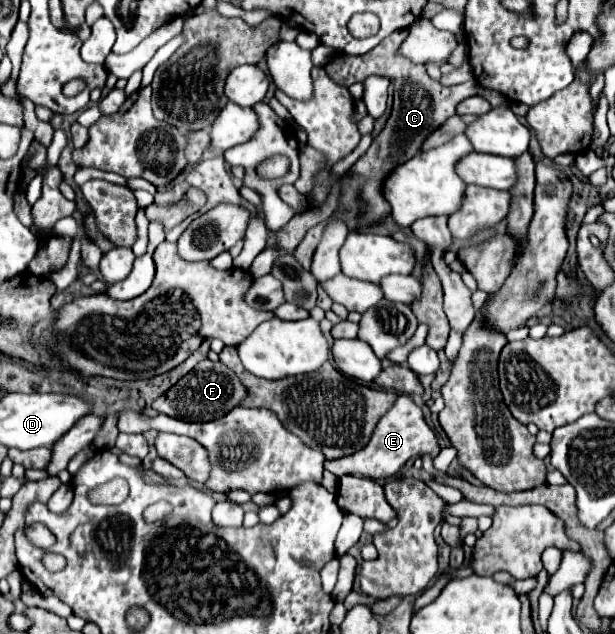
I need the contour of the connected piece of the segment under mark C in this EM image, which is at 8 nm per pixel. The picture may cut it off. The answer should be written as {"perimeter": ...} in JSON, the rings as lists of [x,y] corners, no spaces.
{"perimeter":[[[397,30],[391,36],[387,36],[379,46],[369,50],[363,56],[345,56],[341,52],[335,52],[333,58],[325,64],[325,72],[329,78],[337,84],[351,86],[355,82],[363,82],[363,76],[371,76],[373,68],[377,76],[385,76],[393,84],[393,100],[395,108],[385,124],[385,128],[379,132],[379,136],[371,142],[371,148],[357,160],[357,164],[351,168],[351,176],[345,176],[343,180],[343,196],[341,196],[341,206],[333,214],[333,218],[341,218],[347,222],[349,230],[363,228],[373,222],[381,222],[389,214],[389,204],[383,198],[381,186],[387,174],[411,160],[419,150],[423,140],[437,130],[447,118],[455,114],[455,106],[477,94],[477,82],[465,82],[459,86],[443,86],[439,80],[433,80],[427,72],[425,66],[413,64],[411,60],[405,60],[405,56],[397,56],[397,46],[403,44],[405,36],[409,36],[409,30]]]}

